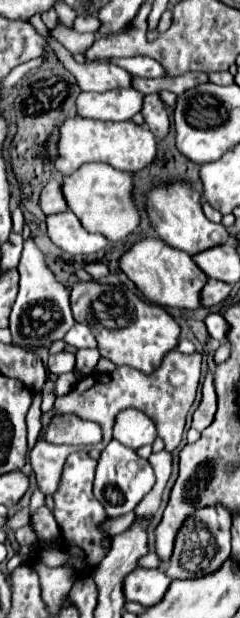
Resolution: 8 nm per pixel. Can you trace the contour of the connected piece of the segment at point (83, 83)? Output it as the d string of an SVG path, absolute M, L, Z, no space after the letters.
M63 46L57 48L57 58L75 76L77 86L85 92L105 92L113 88L131 86L131 74L115 64L109 62L79 64Z

